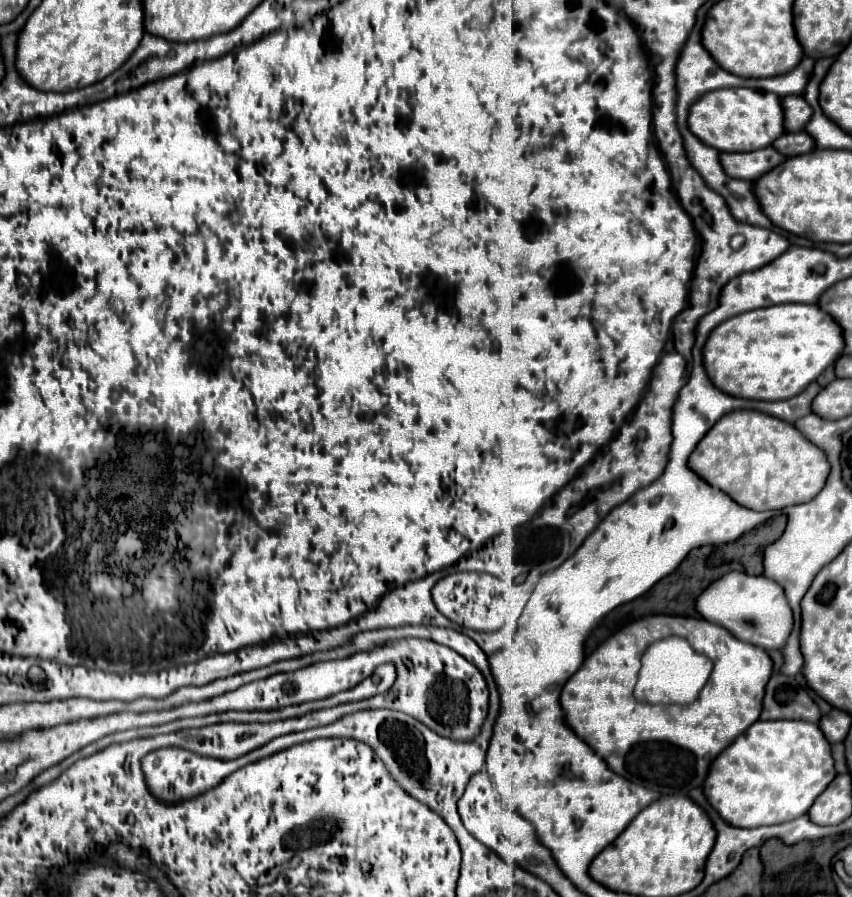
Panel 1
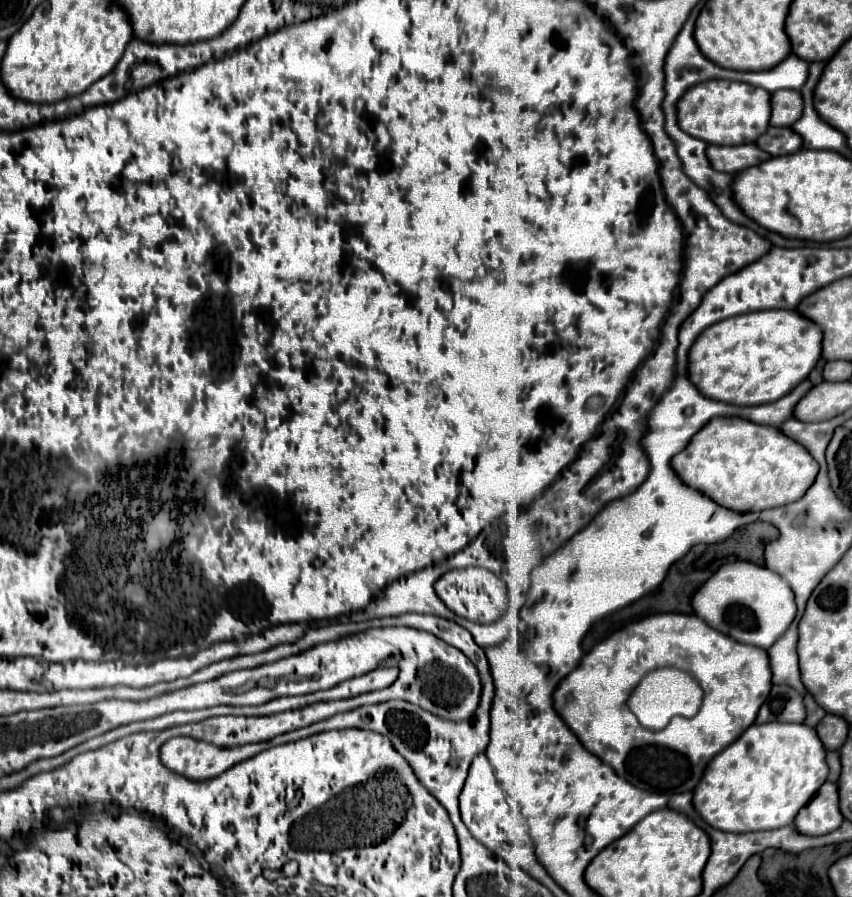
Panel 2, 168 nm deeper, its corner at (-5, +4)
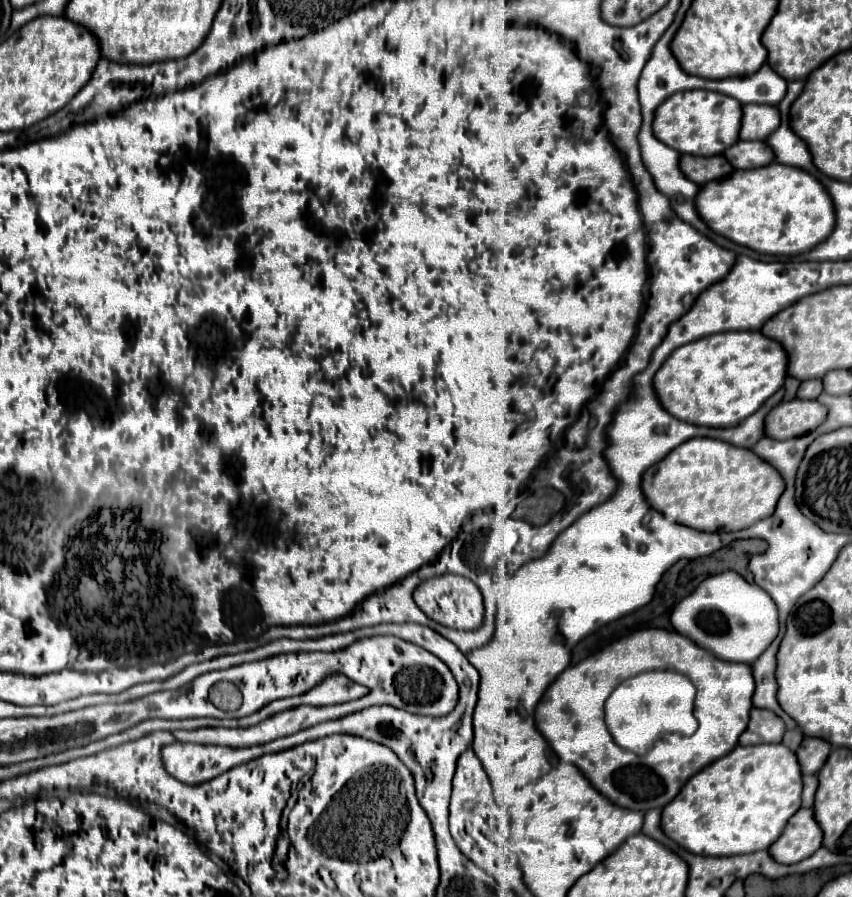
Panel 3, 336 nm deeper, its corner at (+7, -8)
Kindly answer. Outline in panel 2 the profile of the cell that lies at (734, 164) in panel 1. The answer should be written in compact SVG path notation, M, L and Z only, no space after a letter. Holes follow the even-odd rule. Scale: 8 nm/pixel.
M756 143L740 147L708 147L706 155L716 171L724 171L730 175L738 175L740 171L760 165L762 161L768 161L772 157Z

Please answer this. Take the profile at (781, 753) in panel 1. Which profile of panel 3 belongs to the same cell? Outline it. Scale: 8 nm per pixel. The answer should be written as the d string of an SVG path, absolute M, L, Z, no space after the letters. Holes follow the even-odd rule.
M750 745L750 747L734 747L728 755L716 759L708 767L704 767L698 775L694 775L676 795L672 803L668 803L662 811L662 831L676 841L680 847L688 849L694 855L704 857L732 857L746 855L754 851L768 849L786 827L788 819L800 809L800 793L802 793L802 773L794 751L776 745Z

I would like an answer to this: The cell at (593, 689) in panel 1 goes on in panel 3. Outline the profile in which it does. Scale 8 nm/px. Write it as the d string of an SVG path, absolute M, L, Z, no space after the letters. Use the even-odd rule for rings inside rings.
M640 629L582 659L578 665L568 667L568 671L544 691L536 705L534 719L538 731L546 737L556 755L576 765L590 785L608 801L624 809L648 811L668 805L692 775L736 747L740 733L748 725L752 695L754 677L750 665L720 661L678 631ZM652 669L678 671L696 685L694 717L700 727L690 737L666 735L658 739L646 755L638 757L614 743L604 723L604 701L624 679Z

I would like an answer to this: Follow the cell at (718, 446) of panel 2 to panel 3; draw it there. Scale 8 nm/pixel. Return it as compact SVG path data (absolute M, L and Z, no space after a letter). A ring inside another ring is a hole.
M694 437L690 441L684 441L678 445L670 455L666 455L662 461L648 467L642 475L640 489L656 511L662 515L674 519L680 525L692 527L696 531L714 533L714 531L740 531L750 525L754 525L760 519L766 519L772 515L776 507L776 499L780 499L784 491L784 481L780 475L776 475L776 469L768 467L758 455L754 455L750 449L734 447L730 443L708 439L708 437Z

